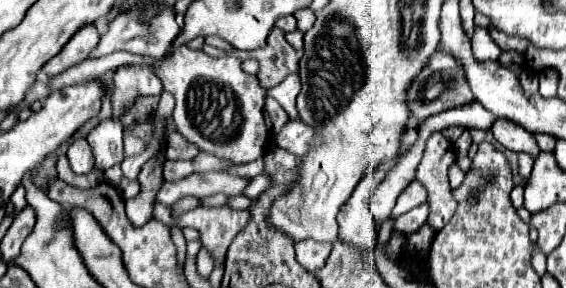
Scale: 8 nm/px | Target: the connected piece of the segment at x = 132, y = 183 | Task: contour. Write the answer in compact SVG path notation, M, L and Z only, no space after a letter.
M121 178L121 182L119 182L117 188L119 188L119 192L121 192L121 196L123 196L125 200L135 198L135 196L141 192L139 182L137 182L137 180L127 180L127 178Z

